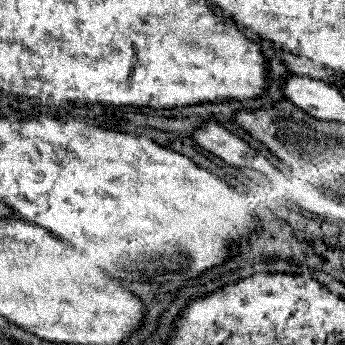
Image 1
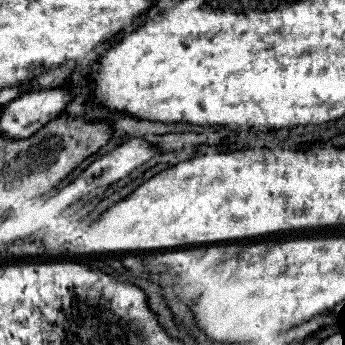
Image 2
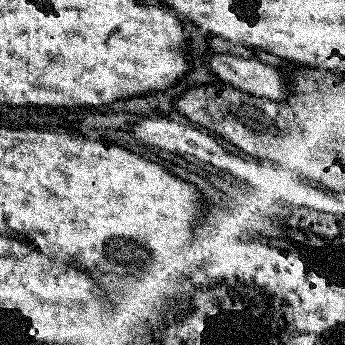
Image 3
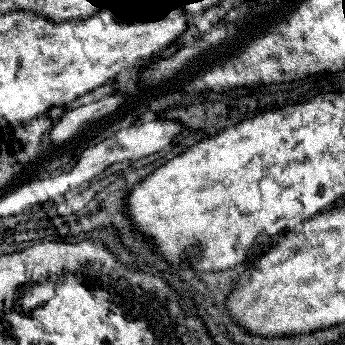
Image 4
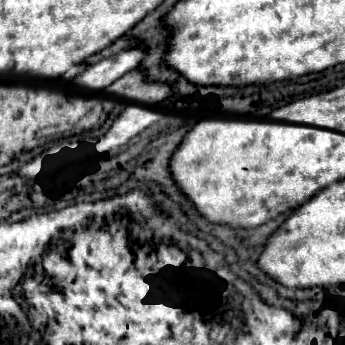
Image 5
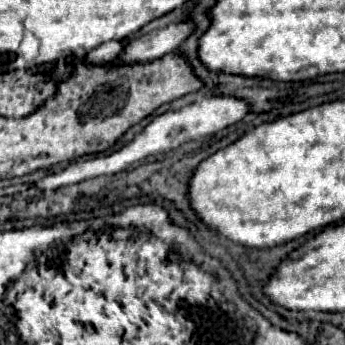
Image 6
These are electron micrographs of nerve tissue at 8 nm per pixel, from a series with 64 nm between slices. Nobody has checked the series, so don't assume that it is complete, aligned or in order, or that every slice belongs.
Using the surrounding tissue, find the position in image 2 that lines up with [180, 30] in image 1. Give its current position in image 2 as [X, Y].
[153, 55]

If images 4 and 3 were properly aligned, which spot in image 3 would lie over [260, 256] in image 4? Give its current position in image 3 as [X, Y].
[53, 259]

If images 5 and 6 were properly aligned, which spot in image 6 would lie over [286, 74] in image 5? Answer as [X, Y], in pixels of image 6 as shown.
[301, 80]

